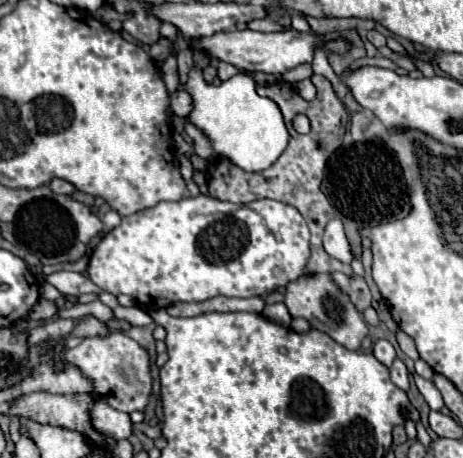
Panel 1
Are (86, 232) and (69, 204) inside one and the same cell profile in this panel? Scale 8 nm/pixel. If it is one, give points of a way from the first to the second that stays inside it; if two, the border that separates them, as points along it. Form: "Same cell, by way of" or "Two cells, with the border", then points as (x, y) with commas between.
Same cell, by way of (81, 218)

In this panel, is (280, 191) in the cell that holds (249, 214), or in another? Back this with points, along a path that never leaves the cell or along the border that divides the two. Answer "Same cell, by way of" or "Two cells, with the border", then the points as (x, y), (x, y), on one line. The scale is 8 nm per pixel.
Two cells, with the border (210, 196), (219, 201), (234, 204), (249, 204), (261, 199), (274, 199), (275, 201), (292, 205), (307, 222), (310, 229), (310, 238)

